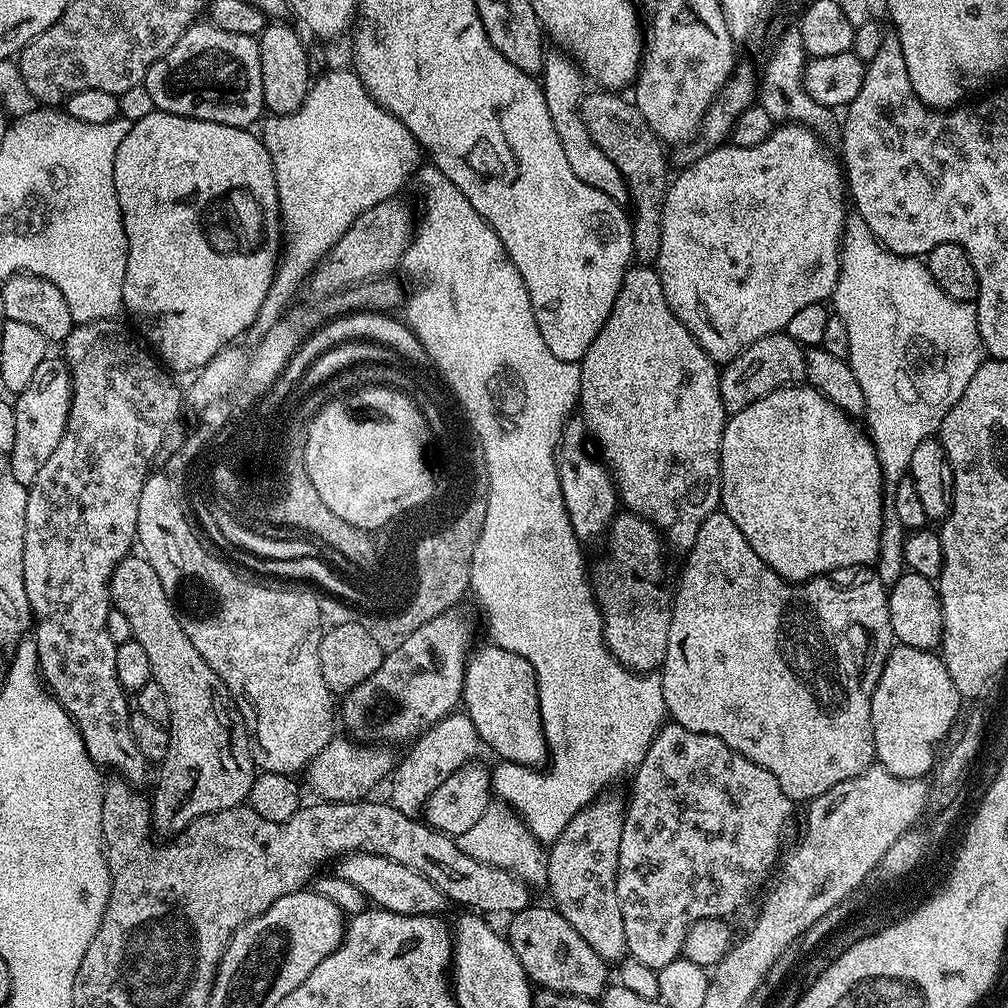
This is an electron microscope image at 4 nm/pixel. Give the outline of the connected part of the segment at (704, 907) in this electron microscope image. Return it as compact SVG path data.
M668 722L652 737L652 745L646 750L642 762L634 769L636 777L632 780L632 793L626 796L624 809L624 825L622 826L622 842L618 846L618 874L616 889L618 890L618 906L624 919L627 955L633 960L659 970L670 962L674 962L684 951L684 936L688 928L704 916L731 917L731 912L740 904L740 899L767 874L776 860L776 851L780 848L780 835L784 832L784 823L792 816L793 800L778 786L778 778L770 774L762 766L750 762L742 754L732 751L718 738L701 732L691 732L681 724Z

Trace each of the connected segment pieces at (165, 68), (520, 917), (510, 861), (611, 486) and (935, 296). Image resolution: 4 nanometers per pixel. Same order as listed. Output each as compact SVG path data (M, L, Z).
M193 22L164 58L152 63L143 91L148 91L153 109L189 116L191 120L251 129L252 123L257 119L256 124L266 112L259 88L259 43L251 36L230 34L211 22L200 23Z
M529 906L521 912L511 913L506 931L508 945L518 954L529 981L549 992L563 992L567 996L581 996L587 1000L603 997L609 987L609 965L586 943L586 938L566 922L555 907Z
M490 804L477 822L456 839L460 850L488 865L514 873L530 886L547 881L547 865L543 847L540 848L529 830L506 808Z
M565 423L562 429L562 443L556 456L556 470L570 526L577 540L587 542L595 536L603 537L609 531L618 512L618 493L611 471L595 455L592 457L583 448L586 432L579 423L576 424Z
M855 214L849 215L844 221L844 234L840 238L840 273L836 279L836 288L833 289L830 297L830 304L834 309L835 315L839 316L846 326L846 338L848 339L847 361L854 370L854 378L858 380L858 386L862 388L866 421L868 420L866 432L876 448L876 457L880 463L880 470L884 473L884 506L885 509L890 510L894 506L896 487L900 480L905 479L914 450L921 442L935 437L939 433L940 423L943 422L945 414L955 409L956 404L966 390L966 386L970 386L970 378L974 378L974 374L981 366L982 345L980 342L980 327L976 321L976 310L969 301L955 300L950 298L950 294L943 292L934 282L927 263L923 259L915 256L895 256L893 252L889 252L883 244L877 242L871 230L866 226L866 222Z

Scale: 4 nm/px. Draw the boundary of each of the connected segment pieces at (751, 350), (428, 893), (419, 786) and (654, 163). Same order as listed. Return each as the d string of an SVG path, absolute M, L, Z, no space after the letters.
M784 332L758 338L723 365L720 374L721 399L729 409L739 410L774 390L803 381L806 376L804 354L805 349L795 344Z
M350 852L339 857L337 864L340 865L334 868L335 875L341 876L346 882L354 882L354 886L358 886L358 890L362 890L362 894L368 897L375 907L383 908L386 912L397 912L403 916L435 916L443 913L444 907L449 907L448 897L442 894L442 890L438 890L438 886L434 886L434 882L418 874L418 870L410 870L410 866L402 866L402 862L382 858L373 852Z
M453 710L442 717L437 724L425 728L416 737L412 748L393 767L390 773L392 780L392 796L390 802L398 810L416 814L427 803L428 796L450 775L454 774L463 764L469 763L476 752L476 744L481 743L474 722L463 710Z
M596 90L596 93L585 95L580 101L580 117L588 127L588 133L592 136L592 141L618 166L618 170L624 175L624 180L628 184L628 204L630 205L630 223L632 225L632 255L641 265L655 265L658 258L658 250L662 240L662 210L664 209L664 199L668 193L670 183L670 171L664 158L665 145L650 130L646 118L636 108L631 99L623 100L623 95L612 90Z

